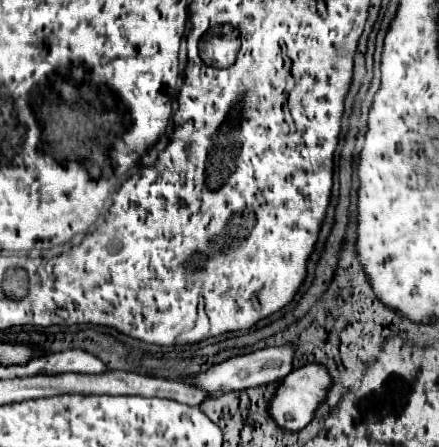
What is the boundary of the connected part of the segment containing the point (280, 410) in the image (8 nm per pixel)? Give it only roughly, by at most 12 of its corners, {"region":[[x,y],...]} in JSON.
{"region":[[325,365],[293,369],[269,413],[279,427],[299,431],[325,403]]}

